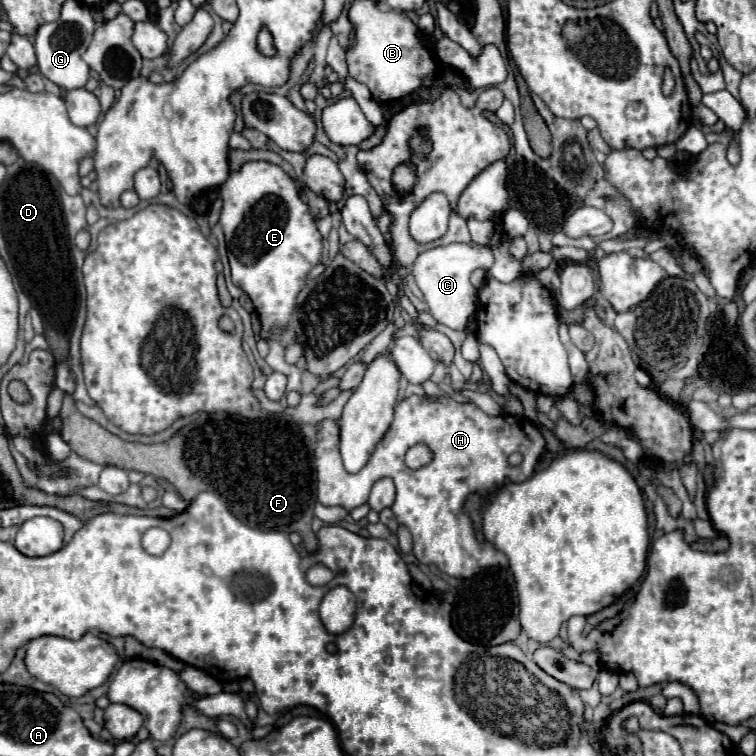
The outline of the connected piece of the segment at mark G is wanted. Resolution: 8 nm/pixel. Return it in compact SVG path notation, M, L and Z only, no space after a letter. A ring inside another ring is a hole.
M66 1L60 19L42 25L38 29L38 33L36 33L34 49L36 49L36 57L38 57L38 71L46 79L54 81L56 85L60 85L64 89L84 87L86 81L88 81L90 67L82 61L82 55L90 45L94 27L96 27L96 23L92 19L90 7L86 3L82 3L82 1Z

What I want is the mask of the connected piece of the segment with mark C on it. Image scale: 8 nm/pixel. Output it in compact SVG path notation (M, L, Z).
M472 241L452 243L452 245L432 249L432 263L414 263L412 275L416 279L416 285L424 293L424 299L434 319L450 329L466 331L468 321L476 311L476 301L478 301L478 291L470 283L470 275L474 269L488 271L492 265L494 265L494 253L490 245L478 245Z

